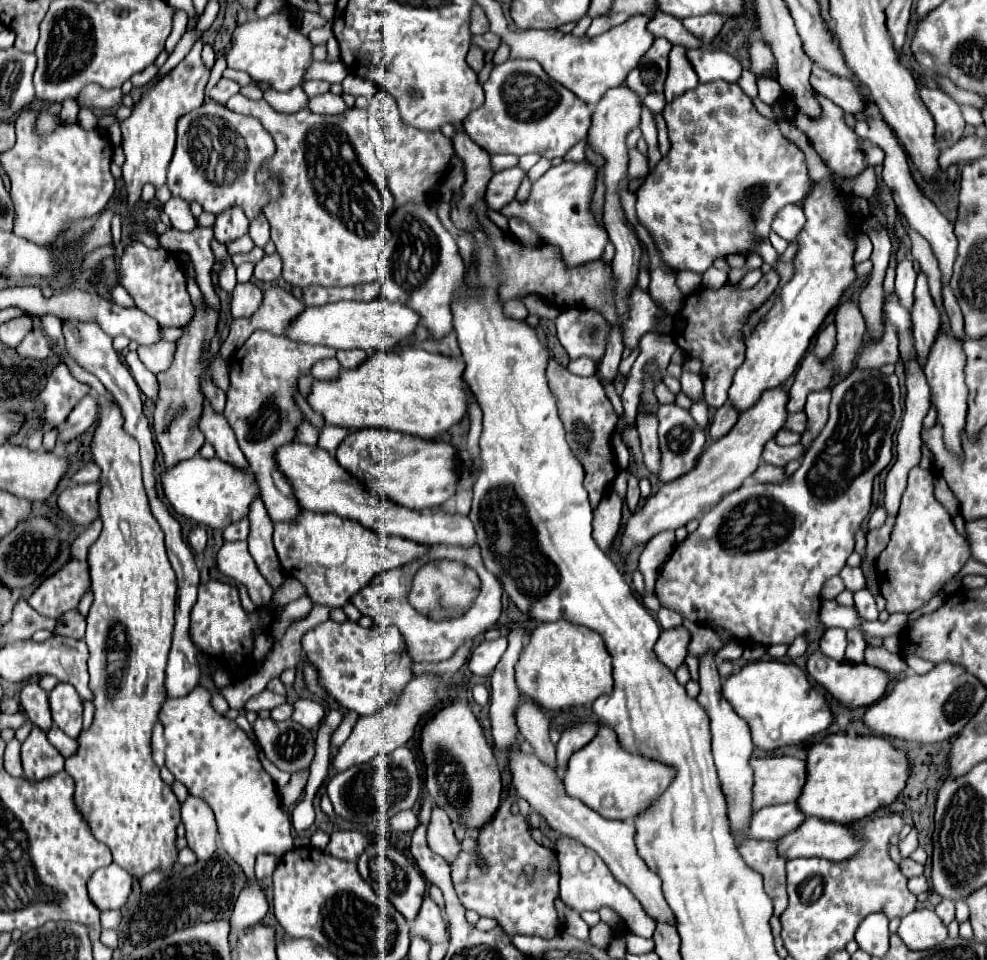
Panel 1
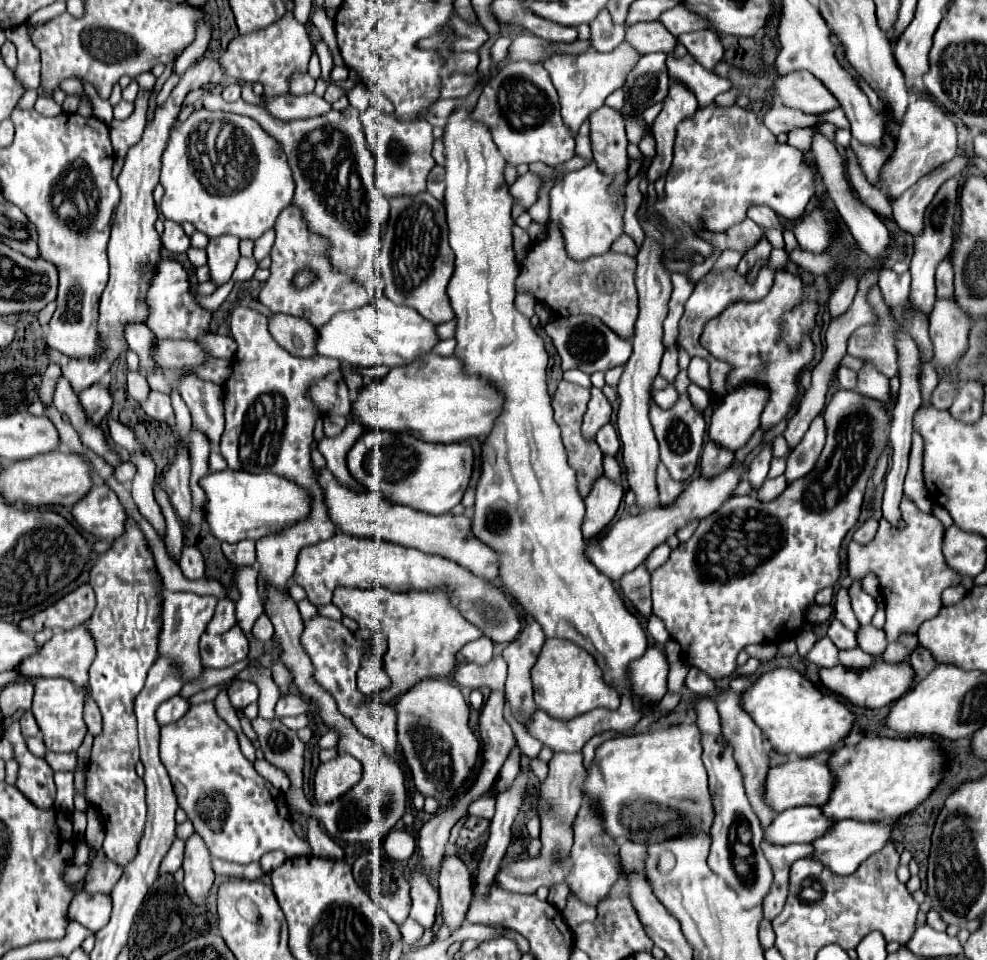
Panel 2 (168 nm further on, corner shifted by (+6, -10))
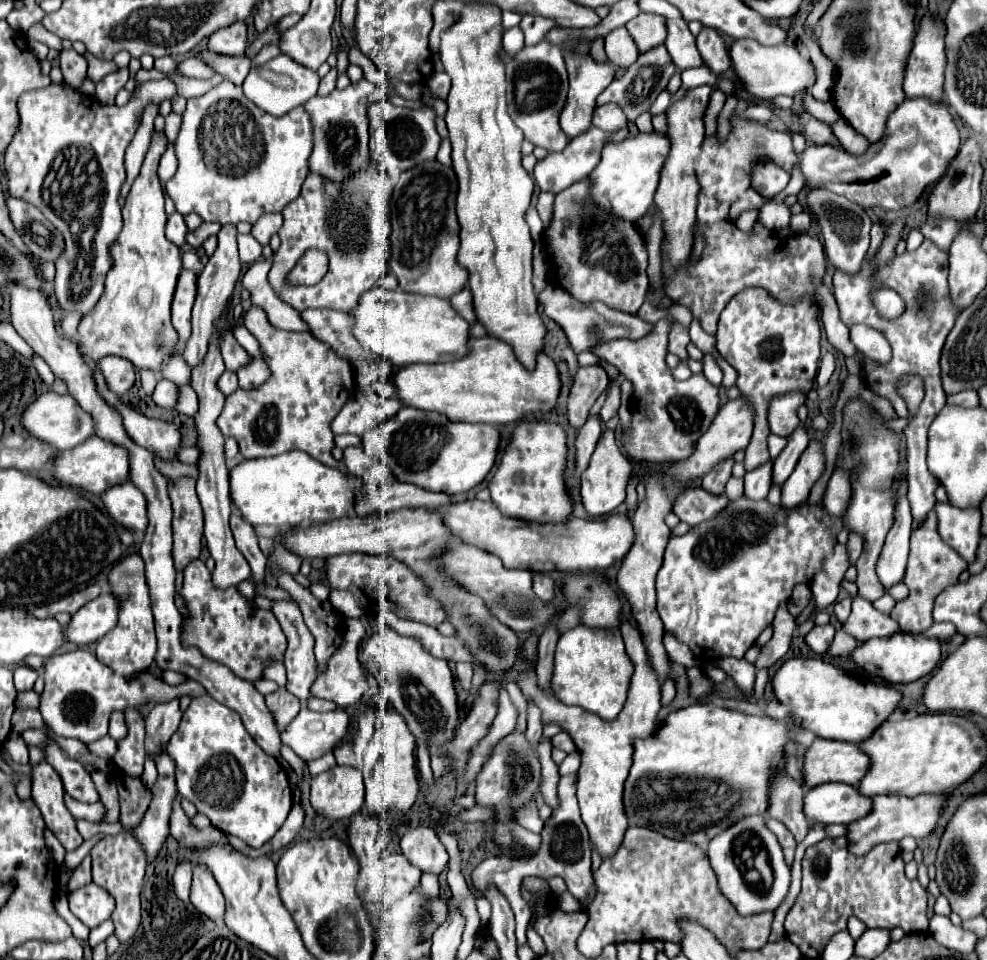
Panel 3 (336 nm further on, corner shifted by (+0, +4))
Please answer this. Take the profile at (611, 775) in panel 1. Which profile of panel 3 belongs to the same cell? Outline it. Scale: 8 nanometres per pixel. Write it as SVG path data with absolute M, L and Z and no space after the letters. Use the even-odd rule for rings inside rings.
M692 704L668 714L664 724L648 738L634 740L634 764L624 786L624 812L630 826L650 828L666 838L708 848L708 842L744 814L766 814L768 778L782 764L788 742L788 718L776 722L768 716L748 716L716 704Z

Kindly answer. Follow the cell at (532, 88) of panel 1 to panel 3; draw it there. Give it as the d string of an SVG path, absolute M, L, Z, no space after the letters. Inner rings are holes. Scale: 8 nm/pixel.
M550 42L524 46L520 52L514 54L514 58L510 58L510 62L506 62L506 82L508 114L512 122L524 132L524 138L534 146L546 148L548 152L562 152L570 142L568 134L564 134L558 124L568 92L568 76L564 68L562 48Z

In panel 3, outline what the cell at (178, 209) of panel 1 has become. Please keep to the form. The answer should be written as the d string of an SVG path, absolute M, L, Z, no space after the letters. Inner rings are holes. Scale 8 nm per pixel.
M174 212L172 216L168 216L166 238L172 240L176 246L182 246L182 244L186 244L186 234L188 234L188 228L186 228L184 216L180 212Z

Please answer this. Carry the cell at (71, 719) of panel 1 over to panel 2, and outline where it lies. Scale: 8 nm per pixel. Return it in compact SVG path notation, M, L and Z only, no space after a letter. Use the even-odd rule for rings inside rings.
M38 678L34 682L32 714L40 726L44 744L50 752L76 752L86 736L84 692L66 678Z

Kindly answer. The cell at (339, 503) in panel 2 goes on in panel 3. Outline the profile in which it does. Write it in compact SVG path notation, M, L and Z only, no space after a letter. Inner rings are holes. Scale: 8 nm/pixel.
M480 500L448 502L432 510L440 514L444 526L452 530L456 538L480 550L496 554L508 568L538 570L538 572L606 570L612 564L620 562L634 544L634 528L626 514L612 514L606 520L572 518L564 526L558 524L538 526L518 518L508 518L500 514L492 502L480 502Z

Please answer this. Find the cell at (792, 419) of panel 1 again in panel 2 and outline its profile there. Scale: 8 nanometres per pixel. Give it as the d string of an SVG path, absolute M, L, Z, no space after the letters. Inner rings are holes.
M770 444L766 448L760 450L760 454L752 460L750 464L750 472L748 472L748 482L752 486L752 490L760 490L760 486L764 484L766 480L766 474L768 474L768 468L770 468L770 460L772 460L772 452L770 452Z

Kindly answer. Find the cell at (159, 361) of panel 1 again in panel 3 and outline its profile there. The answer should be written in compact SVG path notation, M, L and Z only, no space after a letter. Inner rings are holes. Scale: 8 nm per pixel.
M256 356L250 358L250 362L242 368L238 368L238 380L240 380L240 386L242 388L248 388L248 386L260 386L260 382L264 382L264 378L268 376L268 368L264 366L264 362Z

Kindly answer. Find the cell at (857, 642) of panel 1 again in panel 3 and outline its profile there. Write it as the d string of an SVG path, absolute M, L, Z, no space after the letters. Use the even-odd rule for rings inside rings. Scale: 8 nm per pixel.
M846 596L846 598L842 598L842 600L838 600L834 604L834 614L836 614L836 618L838 618L840 624L844 624L846 618L850 616L850 604L852 604L852 598L850 596Z

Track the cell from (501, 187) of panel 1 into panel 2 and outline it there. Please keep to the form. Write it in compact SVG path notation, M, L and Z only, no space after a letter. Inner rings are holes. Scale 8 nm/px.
M526 172L526 174L518 176L518 180L510 186L510 192L512 192L516 202L530 208L538 200L538 192L540 192L542 184L544 184L544 180L538 174Z

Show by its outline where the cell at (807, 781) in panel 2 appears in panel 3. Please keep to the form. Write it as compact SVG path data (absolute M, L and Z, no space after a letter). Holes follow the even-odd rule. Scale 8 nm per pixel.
M816 738L804 754L802 784L812 788L824 782L844 782L856 786L868 770L868 756L852 742Z

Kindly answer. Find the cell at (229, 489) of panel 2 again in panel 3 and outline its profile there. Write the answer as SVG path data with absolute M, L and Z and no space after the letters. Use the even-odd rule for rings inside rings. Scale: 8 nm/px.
M300 450L284 452L272 458L242 460L230 468L232 504L246 522L255 526L258 535L270 538L276 534L276 528L302 526L300 522L322 524L346 516L346 508L352 504L352 498L360 486L360 480L328 468Z

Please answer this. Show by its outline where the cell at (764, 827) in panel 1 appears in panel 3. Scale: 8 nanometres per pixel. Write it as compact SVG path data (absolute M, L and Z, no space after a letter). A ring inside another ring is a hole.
M820 784L816 788L810 788L804 794L804 816L810 824L848 824L856 818L862 818L868 814L868 802L870 798L864 798L858 794L854 786L848 784Z

